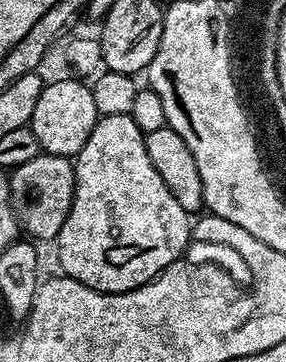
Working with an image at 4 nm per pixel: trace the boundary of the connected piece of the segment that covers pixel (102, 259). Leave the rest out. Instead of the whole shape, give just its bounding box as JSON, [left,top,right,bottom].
[55,114,191,294]

